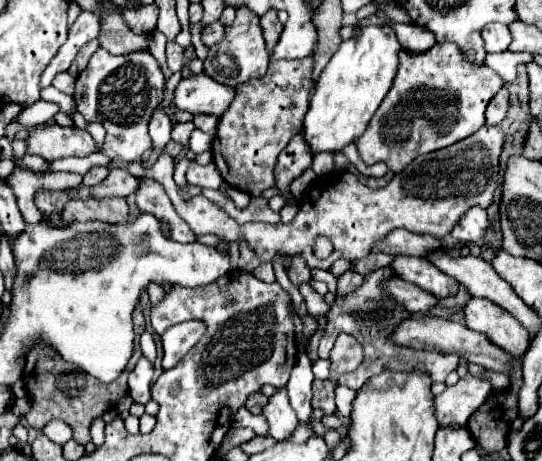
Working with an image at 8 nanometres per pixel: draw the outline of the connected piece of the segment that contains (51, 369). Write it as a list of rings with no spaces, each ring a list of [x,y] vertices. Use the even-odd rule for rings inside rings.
[[[40,341],[38,345],[34,345],[34,349],[30,349],[28,357],[26,357],[26,385],[28,385],[28,393],[32,397],[32,409],[26,415],[26,423],[38,431],[42,431],[42,427],[52,421],[52,419],[62,419],[66,421],[72,431],[74,431],[74,441],[80,445],[90,443],[90,425],[96,417],[104,415],[106,411],[114,409],[116,403],[128,393],[128,373],[130,369],[126,369],[116,381],[112,383],[100,383],[98,379],[90,377],[88,373],[84,373],[82,369],[78,369],[76,365],[70,365],[66,361],[62,361],[56,353],[56,349],[44,341]]]

